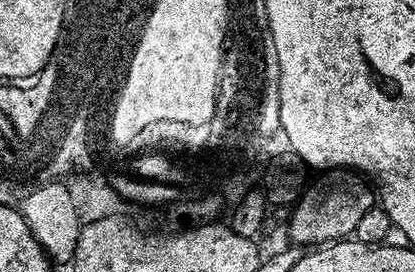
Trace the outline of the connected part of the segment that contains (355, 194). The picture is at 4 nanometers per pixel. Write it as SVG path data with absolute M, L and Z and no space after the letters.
M329 169L322 175L325 176L318 183L310 182L306 186L303 194L291 207L293 216L289 219L288 242L302 249L313 249L318 245L350 238L367 209L375 206L374 188L356 170Z

